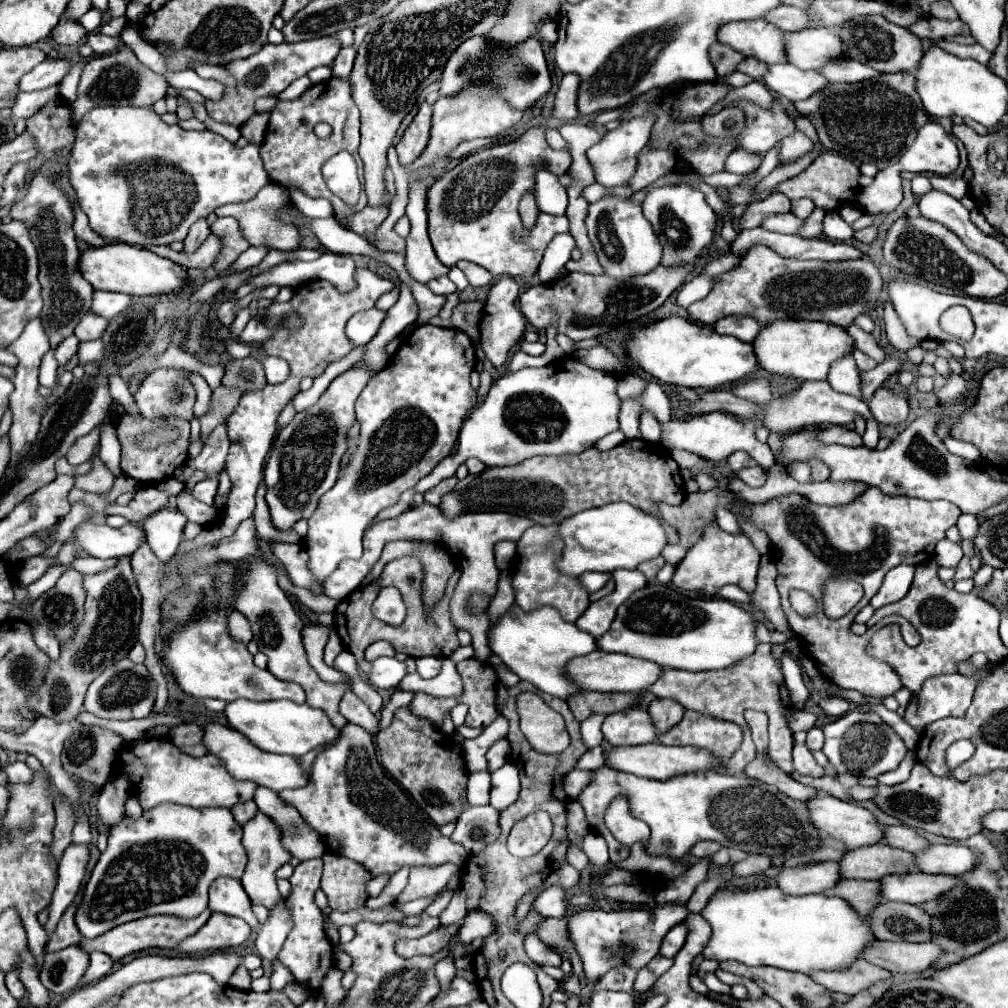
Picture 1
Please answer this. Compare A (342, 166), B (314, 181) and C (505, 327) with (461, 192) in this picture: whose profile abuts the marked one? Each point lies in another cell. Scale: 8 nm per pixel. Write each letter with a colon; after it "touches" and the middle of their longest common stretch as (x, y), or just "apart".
A: apart
B: apart
C: touches (509, 276)

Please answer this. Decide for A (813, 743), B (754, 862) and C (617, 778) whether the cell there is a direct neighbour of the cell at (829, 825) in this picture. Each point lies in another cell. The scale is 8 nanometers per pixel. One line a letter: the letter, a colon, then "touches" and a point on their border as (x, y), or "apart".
A: apart
B: apart
C: touches (812, 821)

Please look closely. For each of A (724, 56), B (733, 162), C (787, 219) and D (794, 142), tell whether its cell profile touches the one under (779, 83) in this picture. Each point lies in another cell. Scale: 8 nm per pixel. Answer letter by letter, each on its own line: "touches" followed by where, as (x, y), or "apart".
A: apart
B: apart
C: apart
D: apart

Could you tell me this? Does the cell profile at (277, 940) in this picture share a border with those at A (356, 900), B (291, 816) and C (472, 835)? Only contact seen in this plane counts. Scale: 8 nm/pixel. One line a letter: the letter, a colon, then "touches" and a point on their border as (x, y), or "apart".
A: apart
B: apart
C: apart

